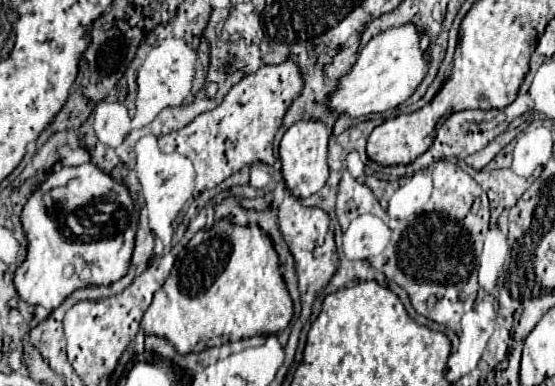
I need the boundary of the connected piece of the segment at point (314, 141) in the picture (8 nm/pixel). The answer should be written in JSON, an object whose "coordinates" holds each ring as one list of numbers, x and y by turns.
{"coordinates":[[301,119,295,125,291,125,287,129,287,133,283,135,281,143,279,143,279,159,281,159,281,173,285,179,287,189,299,197,311,197,313,193,317,193,319,189,323,189,323,185,327,183,329,177,329,167,327,167,327,139,329,139,329,129,323,121,315,121,315,119]]}

